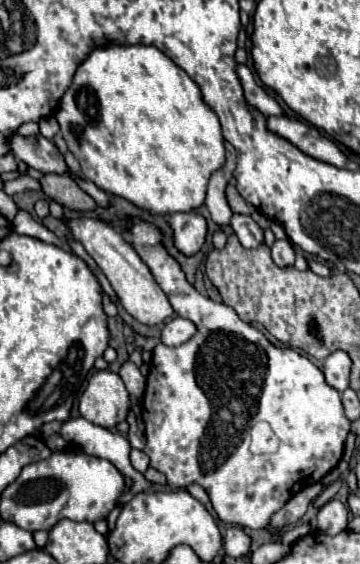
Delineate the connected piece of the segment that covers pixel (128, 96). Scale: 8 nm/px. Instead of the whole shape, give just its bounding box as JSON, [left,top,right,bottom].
[54,45,224,213]

